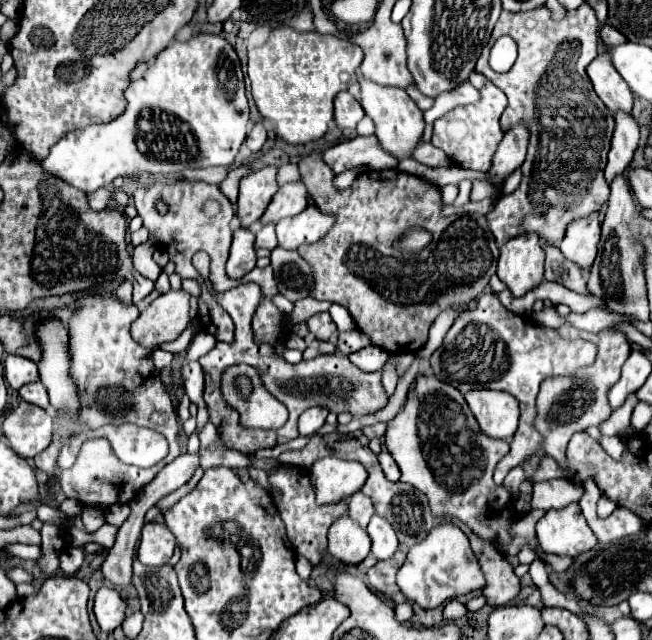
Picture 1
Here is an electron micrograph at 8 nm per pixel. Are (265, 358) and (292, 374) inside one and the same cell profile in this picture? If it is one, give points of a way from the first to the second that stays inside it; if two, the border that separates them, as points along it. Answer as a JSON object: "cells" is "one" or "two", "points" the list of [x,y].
{"cells":"one","points":[[282,367]]}

